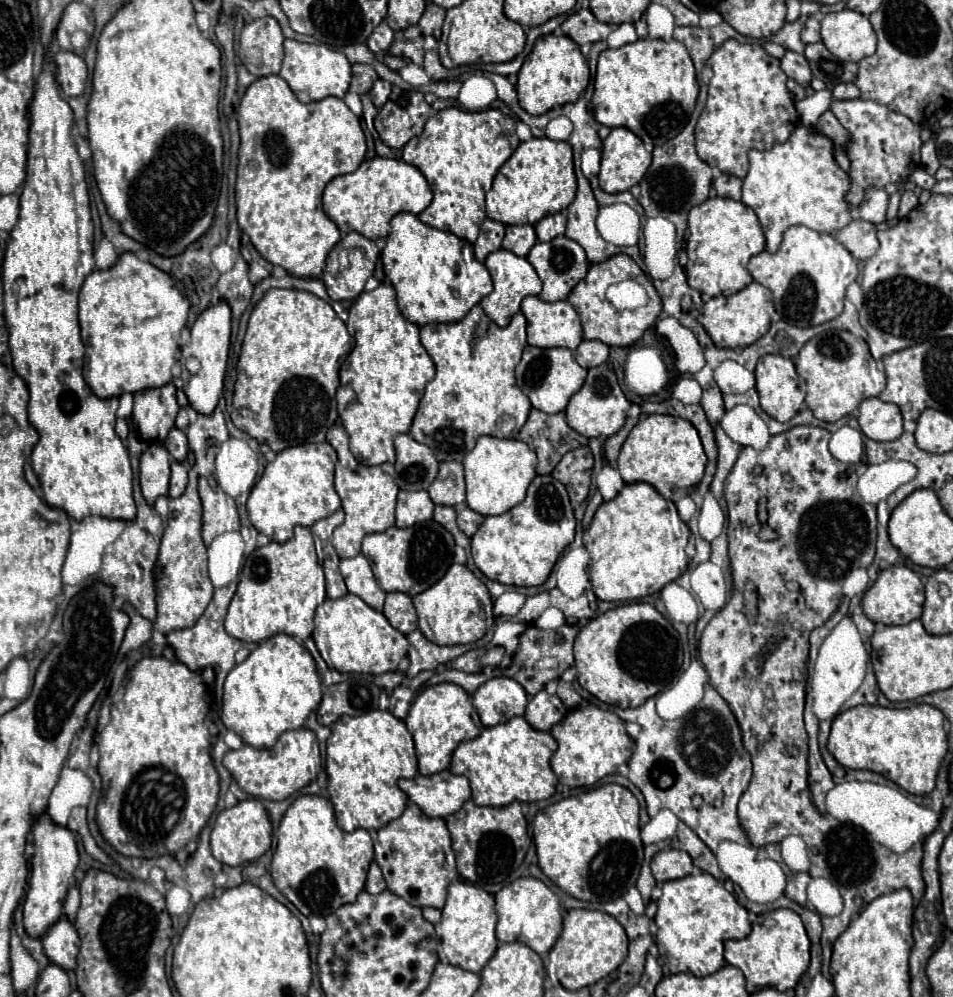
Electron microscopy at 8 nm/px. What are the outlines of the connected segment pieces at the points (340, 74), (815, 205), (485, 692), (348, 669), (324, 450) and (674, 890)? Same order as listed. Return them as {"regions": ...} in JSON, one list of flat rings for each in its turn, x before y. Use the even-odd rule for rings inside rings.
{"regions":[[[293,39,284,41,285,59,281,67,281,77,293,89,293,93,307,93,311,101,321,101,325,97,343,97,351,83,351,63,341,51,333,51,325,43,299,43]],[[799,125,787,143,775,145,769,151,751,151,749,153,749,173,743,179,743,203,755,211,759,217,761,229,767,239,767,251,775,253,781,245,783,233,793,225,805,225,819,233,839,231,851,221,851,211,845,203,845,193,849,189,847,173,833,159,833,143,825,135,811,133,807,127]],[[493,677,473,695,473,707,485,727,505,723,525,713,527,693,509,677]],[[347,593,341,599,325,599,315,611,315,633,321,633,315,639,317,645,327,647,327,659,333,669,339,673,371,673,381,675,395,671,401,657,407,655,409,641,385,619,383,613,369,607,363,599,353,593]],[[327,441,295,445,277,453,247,499,247,514,253,527,271,541,285,543,293,537,295,525,311,527,315,521,333,515,341,507,341,499,333,487,333,453,335,449]],[[709,873,667,881,657,907,659,909,653,919,657,925,655,943,659,947,661,961,671,973,707,977,725,965,723,943,727,939,745,939,751,933,747,909,741,907,723,883]]]}

